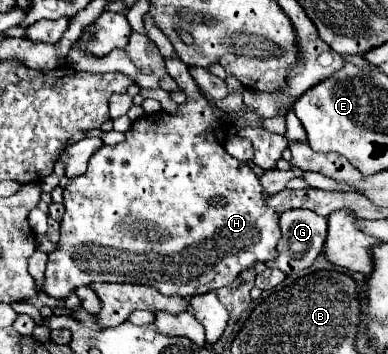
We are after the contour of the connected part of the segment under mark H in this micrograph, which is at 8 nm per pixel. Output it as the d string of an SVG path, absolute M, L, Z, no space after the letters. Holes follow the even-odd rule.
M180 58L166 60L166 70L188 96L186 102L178 106L178 112L168 114L160 110L156 114L142 114L126 130L124 142L102 146L90 158L86 174L68 180L64 188L66 212L60 222L58 246L48 254L44 292L52 298L66 298L78 286L90 284L102 302L98 314L102 328L114 328L122 324L130 312L142 308L180 314L188 310L188 296L228 286L242 270L252 268L256 262L276 258L276 244L280 240L278 214L266 206L262 186L250 166L224 150L228 136L228 124L222 120L224 112L202 96L188 66ZM128 218L132 220L132 228L138 226L138 230L134 230L138 234L128 232Z

